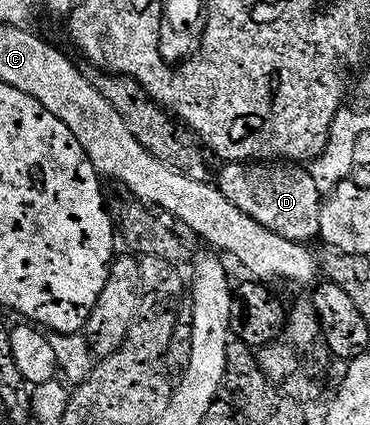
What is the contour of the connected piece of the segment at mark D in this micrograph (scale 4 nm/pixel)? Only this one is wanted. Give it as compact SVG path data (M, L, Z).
M230 162L223 167L219 190L242 213L250 215L266 229L299 243L311 243L320 238L320 186L296 164L245 164Z

